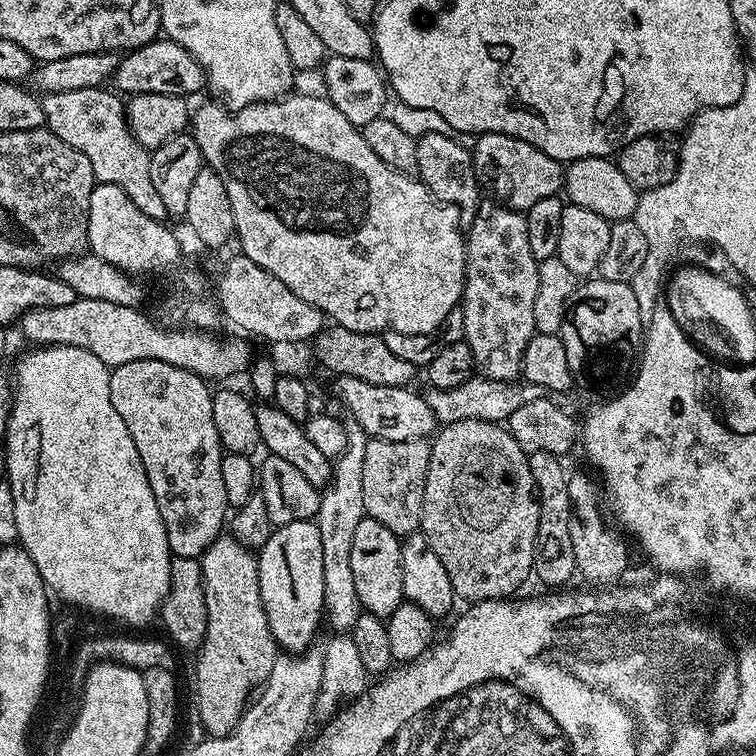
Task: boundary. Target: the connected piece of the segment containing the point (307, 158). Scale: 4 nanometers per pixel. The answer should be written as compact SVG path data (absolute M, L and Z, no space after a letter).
M289 94L283 98L269 100L263 104L248 104L244 108L233 110L223 103L204 104L195 109L190 120L190 135L198 142L198 150L204 155L207 167L222 178L226 186L226 195L230 197L230 210L234 210L235 239L240 240L239 251L250 262L258 262L262 270L274 274L278 282L290 286L298 298L318 306L325 317L333 325L354 330L355 332L371 332L383 334L389 330L402 334L433 334L436 328L445 323L448 315L461 303L464 295L464 275L466 274L466 236L462 231L462 217L459 208L441 204L416 176L408 176L404 172L395 172L366 142L363 131L355 128L323 95L296 96Z

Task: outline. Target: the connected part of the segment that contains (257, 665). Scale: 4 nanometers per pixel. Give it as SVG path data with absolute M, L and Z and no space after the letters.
M221 534L199 557L208 621L204 643L198 652L200 657L196 660L196 712L209 737L228 736L234 726L238 726L240 715L248 707L254 689L264 683L278 659L278 645L274 634L270 634L266 610L262 606L256 558L257 553L253 549L245 547L231 534Z

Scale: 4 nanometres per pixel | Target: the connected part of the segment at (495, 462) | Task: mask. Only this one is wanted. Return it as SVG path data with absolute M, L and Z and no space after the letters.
M467 420L466 422L454 422L445 424L435 433L431 441L430 466L426 470L426 490L422 502L422 522L419 531L423 532L426 542L438 554L442 566L446 566L446 574L450 574L450 586L456 591L457 597L464 602L475 602L477 600L507 600L515 597L516 592L528 576L533 575L536 562L536 535L538 534L538 522L540 521L540 501L536 498L536 483L532 481L530 466L528 465L528 453L514 442L514 438L508 433L503 423L490 420Z

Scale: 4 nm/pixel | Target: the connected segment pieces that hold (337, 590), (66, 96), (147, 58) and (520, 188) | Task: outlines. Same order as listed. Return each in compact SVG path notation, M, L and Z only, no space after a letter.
M354 422L344 424L346 450L335 457L332 478L323 489L315 523L322 534L322 578L324 579L324 611L326 620L340 634L351 633L362 611L358 602L358 589L354 586L354 569L350 567L350 549L354 542L354 530L366 515L362 502L362 457L366 454L369 437Z
M107 87L87 88L86 90L70 90L69 92L49 92L40 100L44 111L44 122L49 132L58 134L62 142L74 146L74 150L82 150L86 158L90 158L90 166L94 166L94 174L101 184L118 186L146 214L146 218L154 218L161 222L169 219L166 205L158 198L158 190L154 182L150 182L151 155L132 135L128 126L126 104L115 91Z
M157 38L141 48L131 49L116 67L111 83L117 93L128 92L129 97L138 94L174 94L192 98L195 92L205 91L206 77L203 66L198 58L194 58L194 54L190 54L190 50L178 46L178 42L173 40Z
M485 132L475 137L476 145L471 145L472 165L476 167L477 177L497 196L499 203L505 208L513 208L515 212L527 213L534 202L542 202L542 198L557 195L564 187L565 165L561 161L550 158L542 150L530 146L530 142L517 140L515 136Z

